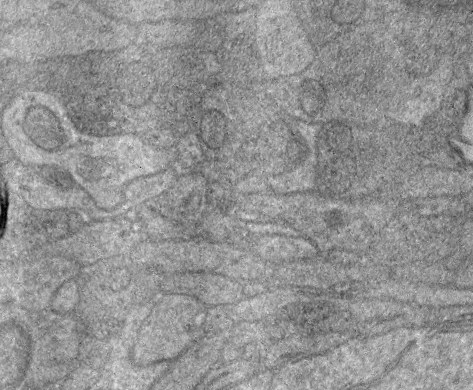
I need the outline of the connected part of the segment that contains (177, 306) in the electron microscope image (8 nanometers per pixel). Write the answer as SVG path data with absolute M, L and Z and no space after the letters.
M162 294L154 301L149 317L143 322L131 358L138 366L160 361L174 361L202 337L202 321L206 310L197 298L186 294Z

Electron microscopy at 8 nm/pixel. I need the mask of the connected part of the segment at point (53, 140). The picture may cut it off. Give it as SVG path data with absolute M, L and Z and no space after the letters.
M12 89L12 98L1 114L1 128L15 158L22 164L32 168L63 168L72 176L75 185L84 189L96 205L105 210L112 210L122 202L124 188L130 182L168 169L176 158L175 148L157 148L145 142L141 135L92 136L81 133L71 121L63 98L41 89Z

